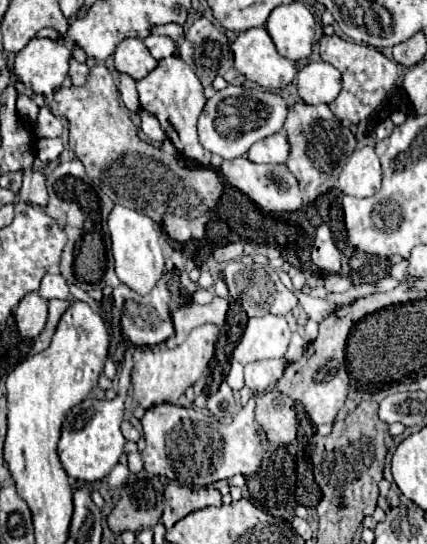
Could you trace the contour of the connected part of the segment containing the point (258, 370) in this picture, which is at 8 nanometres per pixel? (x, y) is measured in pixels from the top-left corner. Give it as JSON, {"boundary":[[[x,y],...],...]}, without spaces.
{"boundary":[[[267,359],[245,365],[245,385],[263,393],[273,389],[287,367],[287,359]]]}

